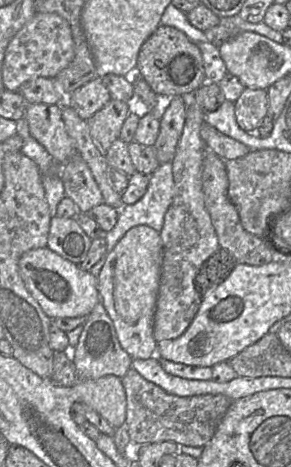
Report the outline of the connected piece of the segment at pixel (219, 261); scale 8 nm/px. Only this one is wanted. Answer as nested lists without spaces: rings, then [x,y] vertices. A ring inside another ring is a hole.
[[[219,248],[200,267],[195,284],[198,291],[205,295],[223,283],[233,272],[239,261],[227,250]]]

